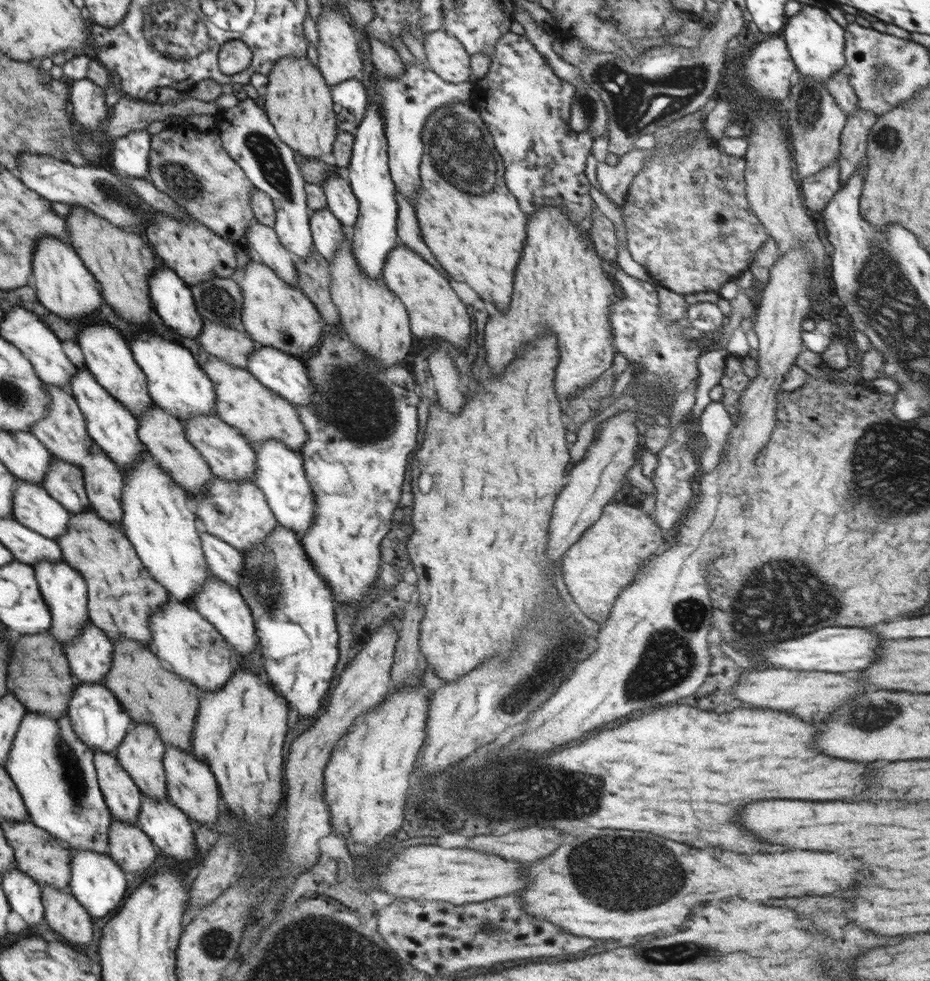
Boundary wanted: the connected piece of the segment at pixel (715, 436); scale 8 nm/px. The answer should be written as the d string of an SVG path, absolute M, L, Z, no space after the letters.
M712 401L701 414L699 431L706 435L706 449L698 456L699 474L704 477L720 462L720 455L732 428L731 414L724 408L723 401Z

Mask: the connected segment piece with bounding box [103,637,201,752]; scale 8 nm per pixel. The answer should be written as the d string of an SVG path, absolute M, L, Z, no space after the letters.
M126 637L112 643L112 669L103 684L112 690L134 722L155 726L165 743L190 752L198 718L196 710L201 706L196 685L169 670L151 647Z

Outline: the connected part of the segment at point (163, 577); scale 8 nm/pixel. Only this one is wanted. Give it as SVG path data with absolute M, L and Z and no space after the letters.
M150 452L144 453L144 460L135 469L125 472L124 480L124 533L134 544L143 565L164 586L168 595L191 605L195 594L207 584L210 568L194 528L196 516L188 508L186 491L152 458Z

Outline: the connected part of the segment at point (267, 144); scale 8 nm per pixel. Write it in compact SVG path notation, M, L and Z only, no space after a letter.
M247 97L236 106L216 112L214 125L228 155L242 168L256 189L272 198L276 209L273 227L282 246L294 257L309 257L314 250L314 243L309 225L310 208L307 205L305 180L294 158L294 151L278 136L265 108Z

